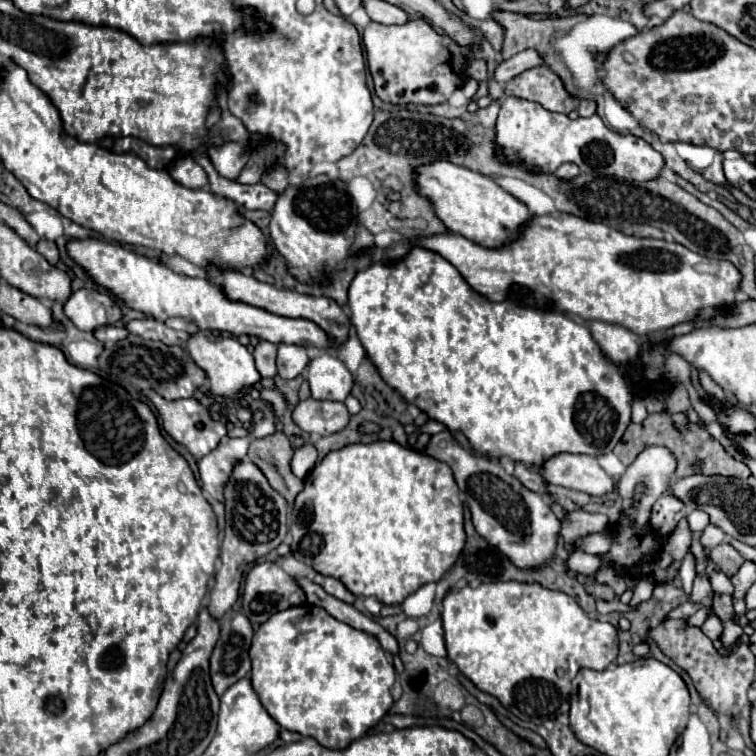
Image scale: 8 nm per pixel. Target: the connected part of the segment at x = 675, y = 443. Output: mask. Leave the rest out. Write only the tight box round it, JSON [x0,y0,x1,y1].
[615,410,751,480]

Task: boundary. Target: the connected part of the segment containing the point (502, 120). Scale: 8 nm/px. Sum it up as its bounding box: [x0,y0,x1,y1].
[497,98,665,180]

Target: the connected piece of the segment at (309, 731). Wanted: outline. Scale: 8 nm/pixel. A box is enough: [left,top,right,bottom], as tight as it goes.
[251,604,393,750]

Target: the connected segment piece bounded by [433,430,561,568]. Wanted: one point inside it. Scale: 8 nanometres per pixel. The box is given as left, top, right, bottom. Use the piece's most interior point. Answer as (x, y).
(508, 516)

